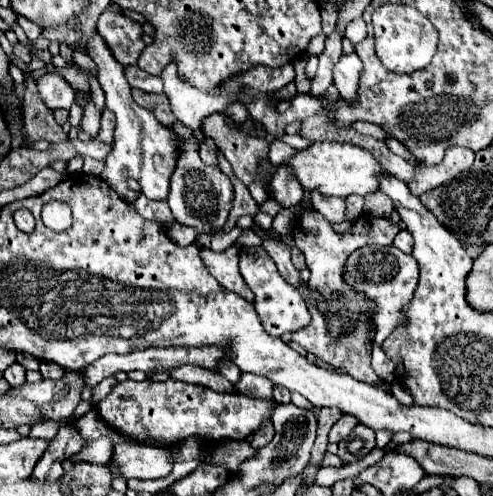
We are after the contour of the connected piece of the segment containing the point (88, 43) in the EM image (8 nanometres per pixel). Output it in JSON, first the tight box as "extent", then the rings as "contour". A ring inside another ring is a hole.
{"extent":[84,32,174,200],"contour":[[[94,32],[92,38],[84,40],[86,54],[98,66],[98,82],[106,94],[106,108],[116,114],[116,132],[114,132],[114,148],[106,158],[106,168],[102,178],[124,196],[126,188],[120,188],[120,180],[134,178],[142,186],[142,194],[150,200],[166,200],[170,186],[170,172],[174,170],[174,140],[166,136],[166,126],[160,124],[150,110],[138,106],[132,98],[132,88],[124,76],[124,66],[114,58],[104,38]]]}

